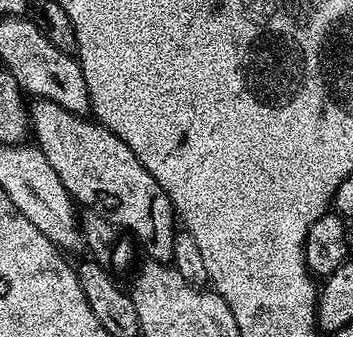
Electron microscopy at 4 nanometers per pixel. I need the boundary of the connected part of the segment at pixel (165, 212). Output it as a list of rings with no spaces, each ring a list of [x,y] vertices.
[[[32,100],[29,114],[33,137],[35,133],[34,144],[41,155],[49,159],[49,167],[57,171],[57,179],[61,179],[72,201],[82,208],[84,205],[92,209],[87,211],[104,217],[116,230],[131,229],[150,260],[170,262],[177,232],[175,209],[157,179],[145,171],[137,155],[98,121],[65,111],[65,107],[57,107],[52,101]]]

